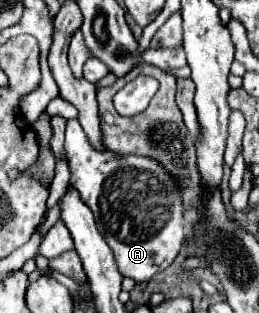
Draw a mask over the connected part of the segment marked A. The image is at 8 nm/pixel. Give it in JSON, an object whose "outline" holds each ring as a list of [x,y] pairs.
{"outline":[[[68,119],[66,121],[66,159],[68,159],[68,169],[70,169],[70,183],[80,191],[82,201],[92,209],[98,231],[104,235],[106,243],[110,245],[118,271],[124,277],[132,277],[136,283],[148,281],[154,277],[158,271],[164,271],[174,257],[180,251],[182,239],[184,239],[184,221],[182,221],[182,201],[180,201],[180,191],[176,189],[176,183],[156,161],[146,159],[146,157],[120,157],[112,151],[100,153],[92,149],[86,141],[86,135],[78,123],[78,119]]]}

